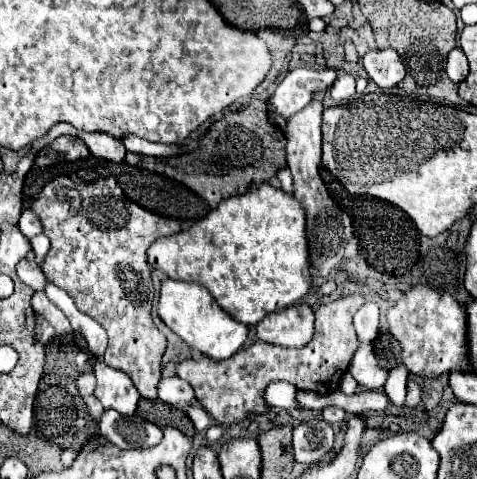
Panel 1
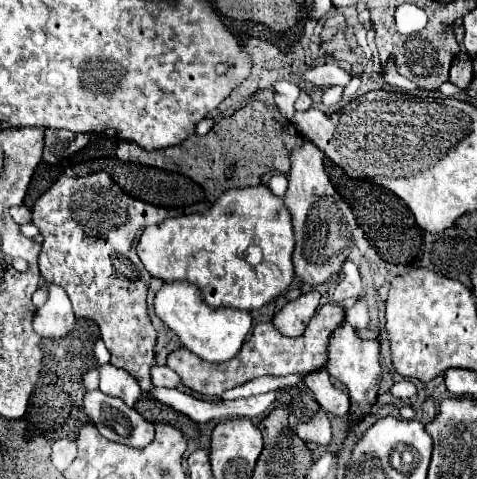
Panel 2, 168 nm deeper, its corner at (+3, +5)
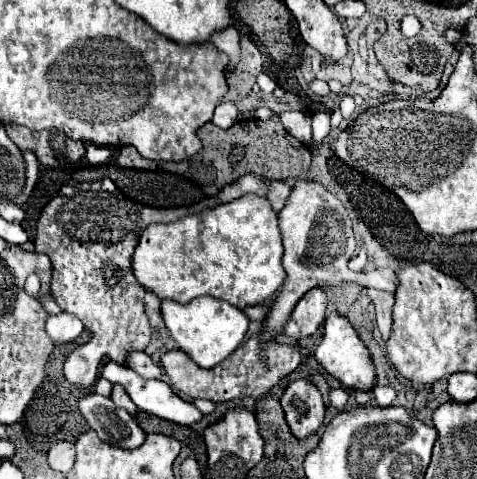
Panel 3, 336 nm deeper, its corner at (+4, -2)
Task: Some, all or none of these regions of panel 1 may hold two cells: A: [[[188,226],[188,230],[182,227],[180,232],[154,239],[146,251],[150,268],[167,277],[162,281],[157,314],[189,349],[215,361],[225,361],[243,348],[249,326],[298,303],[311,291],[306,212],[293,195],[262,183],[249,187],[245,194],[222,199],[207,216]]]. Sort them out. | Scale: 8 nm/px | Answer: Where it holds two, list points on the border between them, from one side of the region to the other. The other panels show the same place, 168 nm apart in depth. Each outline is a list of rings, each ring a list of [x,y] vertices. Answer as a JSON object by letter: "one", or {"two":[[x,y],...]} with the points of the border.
{"A":{"two":[[167,278],[193,281],[203,285],[225,311],[238,321],[249,325]]}}

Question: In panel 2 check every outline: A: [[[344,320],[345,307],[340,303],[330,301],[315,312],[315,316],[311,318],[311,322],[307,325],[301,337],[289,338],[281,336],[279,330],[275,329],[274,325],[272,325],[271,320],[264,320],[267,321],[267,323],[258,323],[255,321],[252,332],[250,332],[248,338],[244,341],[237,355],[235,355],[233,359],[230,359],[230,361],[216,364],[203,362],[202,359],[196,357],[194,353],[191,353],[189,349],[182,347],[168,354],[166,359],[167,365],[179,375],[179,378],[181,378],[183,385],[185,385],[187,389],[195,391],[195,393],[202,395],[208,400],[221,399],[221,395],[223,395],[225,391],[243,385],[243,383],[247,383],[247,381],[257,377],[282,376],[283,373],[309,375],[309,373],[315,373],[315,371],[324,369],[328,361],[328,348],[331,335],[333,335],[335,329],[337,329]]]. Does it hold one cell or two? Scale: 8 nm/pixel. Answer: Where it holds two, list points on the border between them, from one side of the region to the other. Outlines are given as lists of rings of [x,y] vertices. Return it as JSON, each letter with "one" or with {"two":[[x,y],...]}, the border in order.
{"A":"one"}

